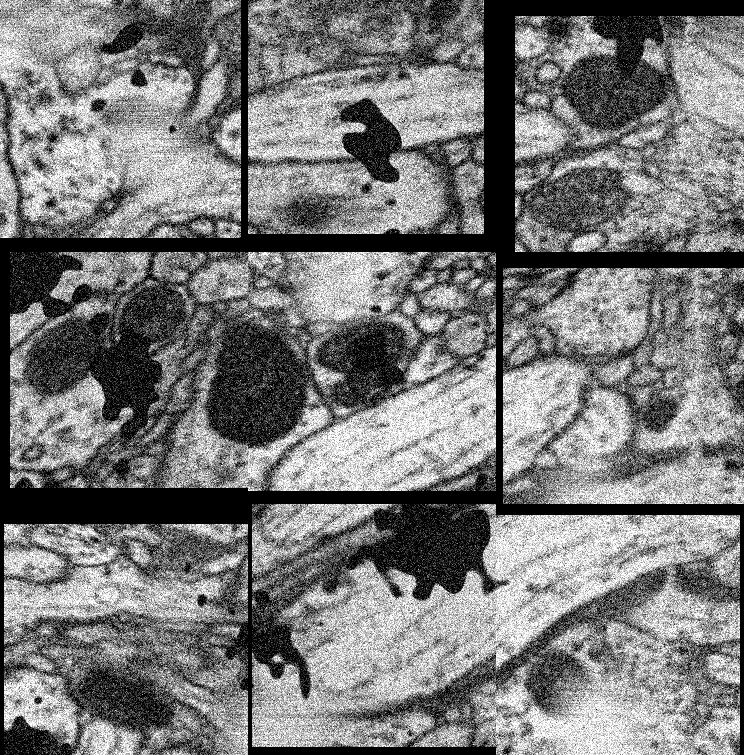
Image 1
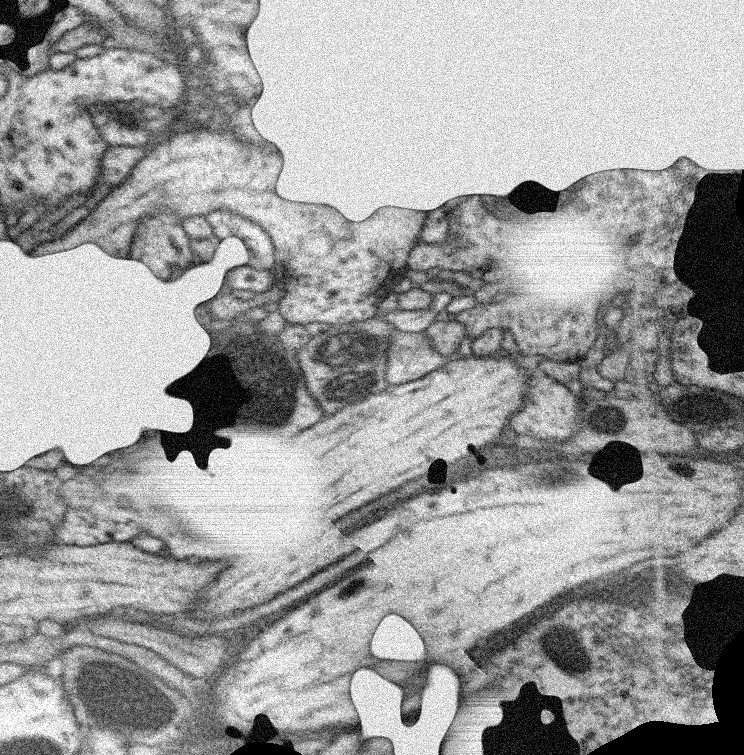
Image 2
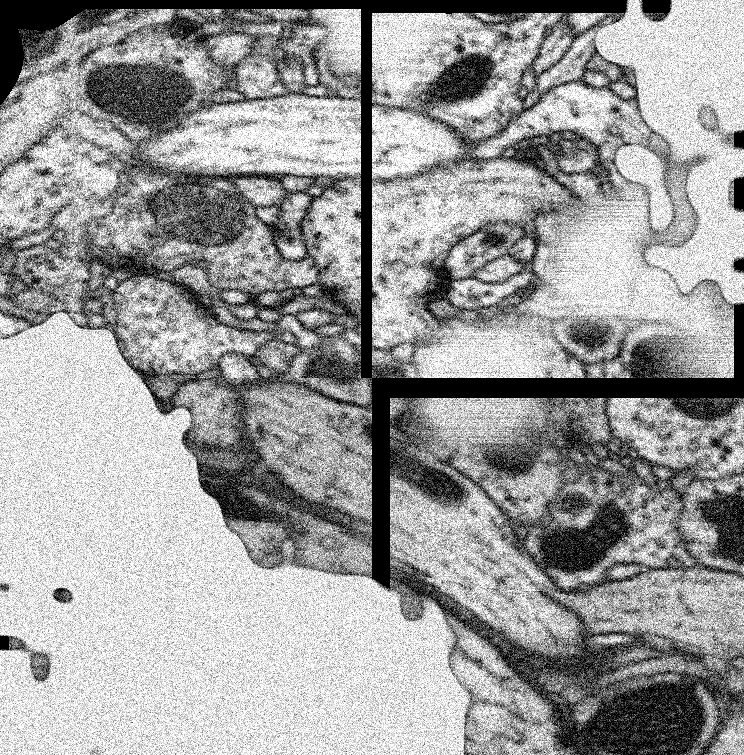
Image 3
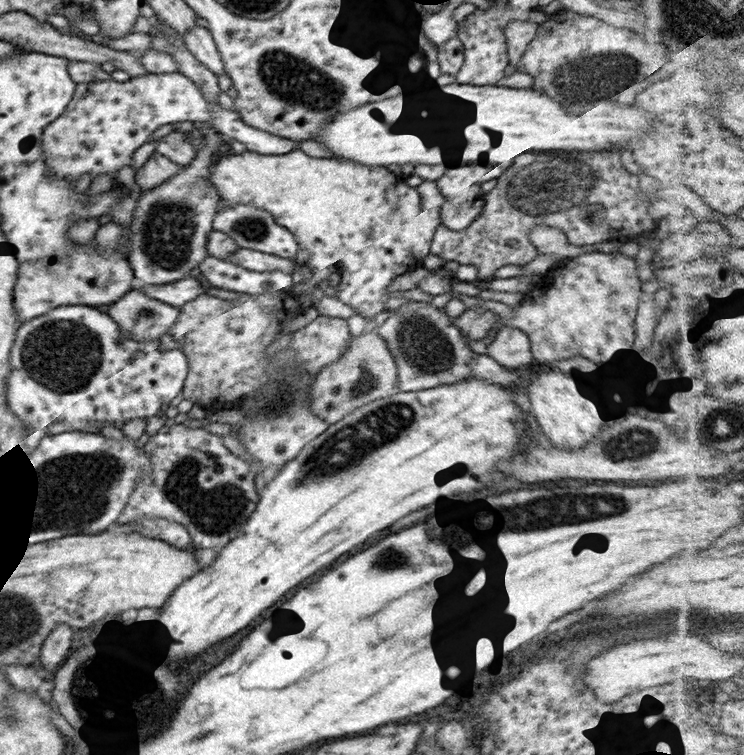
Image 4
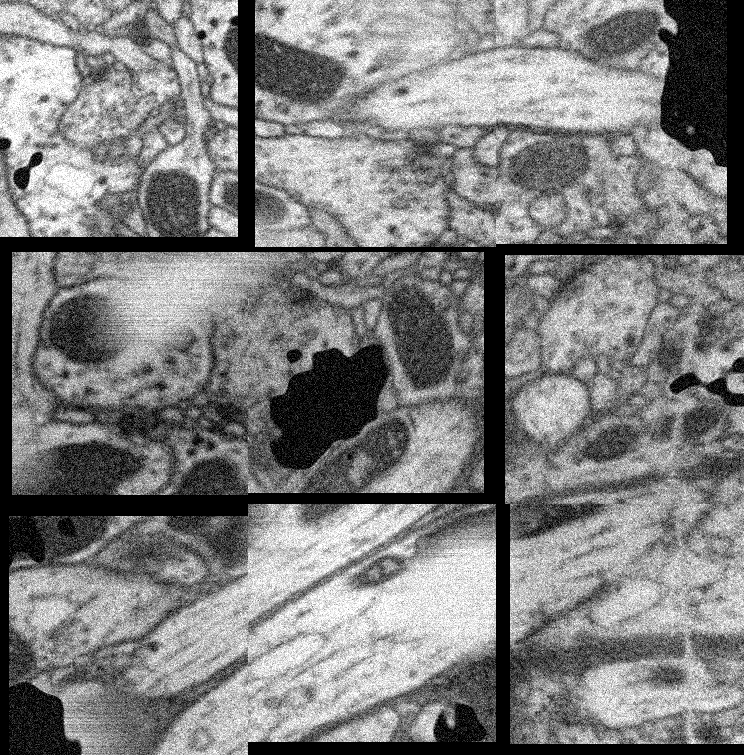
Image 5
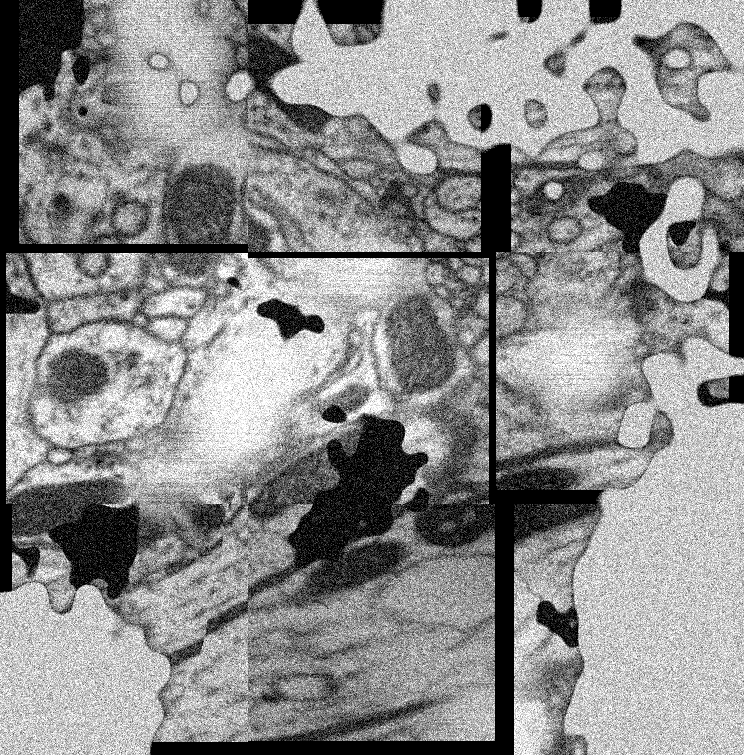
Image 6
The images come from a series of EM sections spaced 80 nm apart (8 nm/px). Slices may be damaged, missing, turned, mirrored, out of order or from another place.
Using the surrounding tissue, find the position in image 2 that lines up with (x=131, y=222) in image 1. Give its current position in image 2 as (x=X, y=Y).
(x=118, y=224)

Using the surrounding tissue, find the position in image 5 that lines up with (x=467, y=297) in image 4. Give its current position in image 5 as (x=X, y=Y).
(x=469, y=275)

